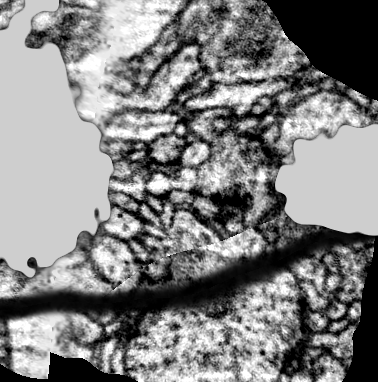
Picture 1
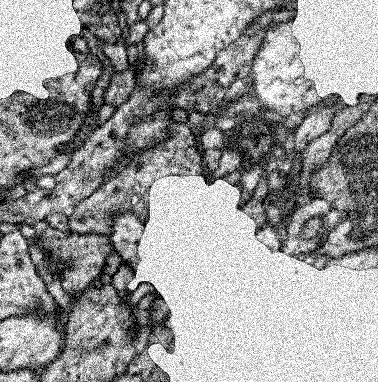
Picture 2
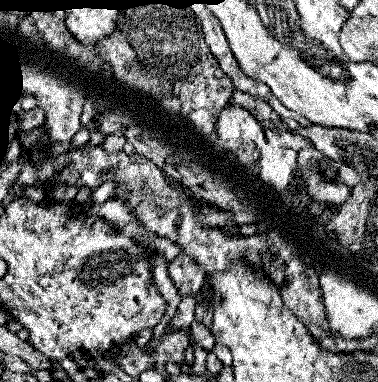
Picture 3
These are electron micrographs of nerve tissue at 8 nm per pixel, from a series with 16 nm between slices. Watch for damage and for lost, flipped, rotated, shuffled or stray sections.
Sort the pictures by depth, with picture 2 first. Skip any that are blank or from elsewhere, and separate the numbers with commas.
2, 3, 1

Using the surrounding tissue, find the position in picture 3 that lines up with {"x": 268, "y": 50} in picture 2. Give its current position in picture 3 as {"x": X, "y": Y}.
{"x": 332, "y": 305}

